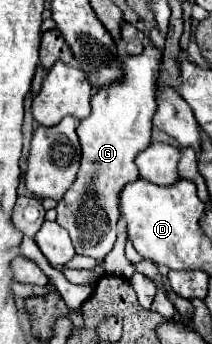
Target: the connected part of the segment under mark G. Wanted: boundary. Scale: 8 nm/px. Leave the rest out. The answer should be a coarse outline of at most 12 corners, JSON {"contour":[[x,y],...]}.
{"contour":[[147,45],[91,97],[81,169],[57,205],[79,255],[105,259],[119,193],[151,145]]}

